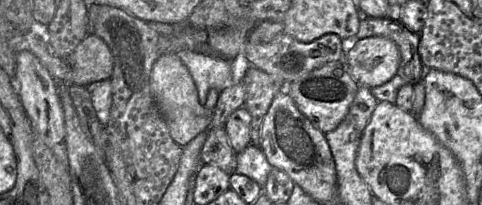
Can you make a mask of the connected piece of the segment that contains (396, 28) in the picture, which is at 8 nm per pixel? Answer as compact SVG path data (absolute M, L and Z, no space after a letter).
M368 17L360 21L357 39L380 36L394 41L400 52L400 65L397 75L405 83L414 85L423 79L425 66L419 54L420 34L410 31L401 21L388 17Z

